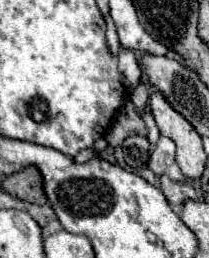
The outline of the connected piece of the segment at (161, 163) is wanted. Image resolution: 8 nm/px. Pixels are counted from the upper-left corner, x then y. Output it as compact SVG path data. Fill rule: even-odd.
M159 135L157 147L151 153L151 161L149 161L149 169L155 175L163 175L163 171L175 163L175 143L169 137Z

